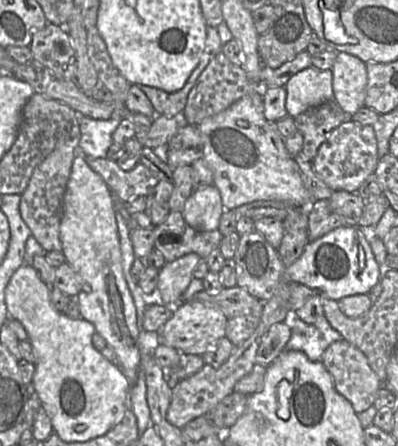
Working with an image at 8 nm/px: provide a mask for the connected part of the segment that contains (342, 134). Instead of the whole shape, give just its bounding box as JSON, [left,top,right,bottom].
[312,121,378,193]

